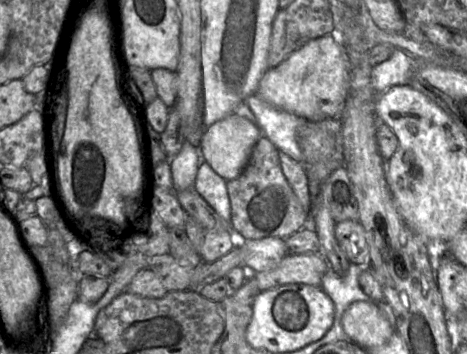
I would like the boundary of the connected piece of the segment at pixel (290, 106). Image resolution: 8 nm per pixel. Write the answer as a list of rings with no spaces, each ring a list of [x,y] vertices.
[[[329,34],[304,44],[277,67],[268,69],[256,94],[276,108],[317,122],[340,118],[349,93],[350,63],[340,38]]]

